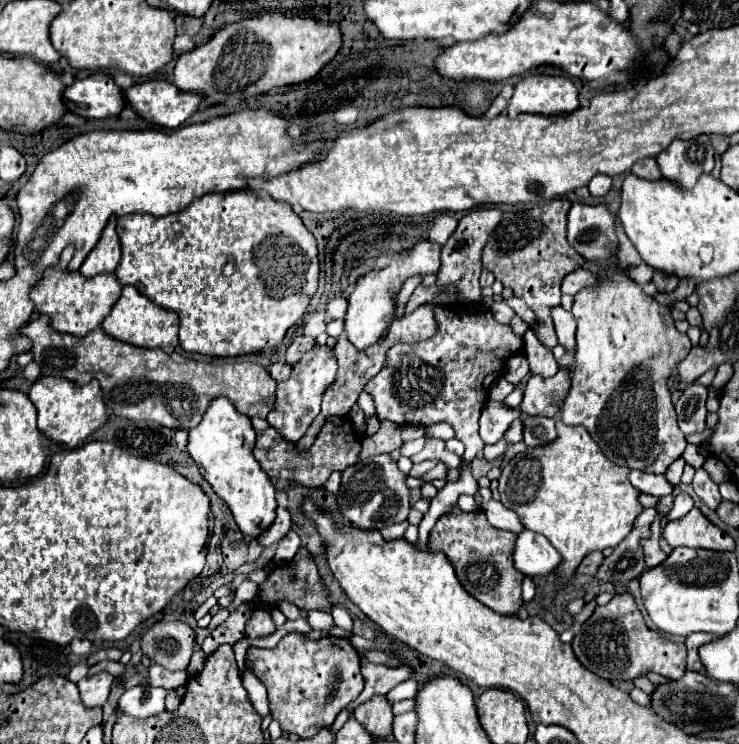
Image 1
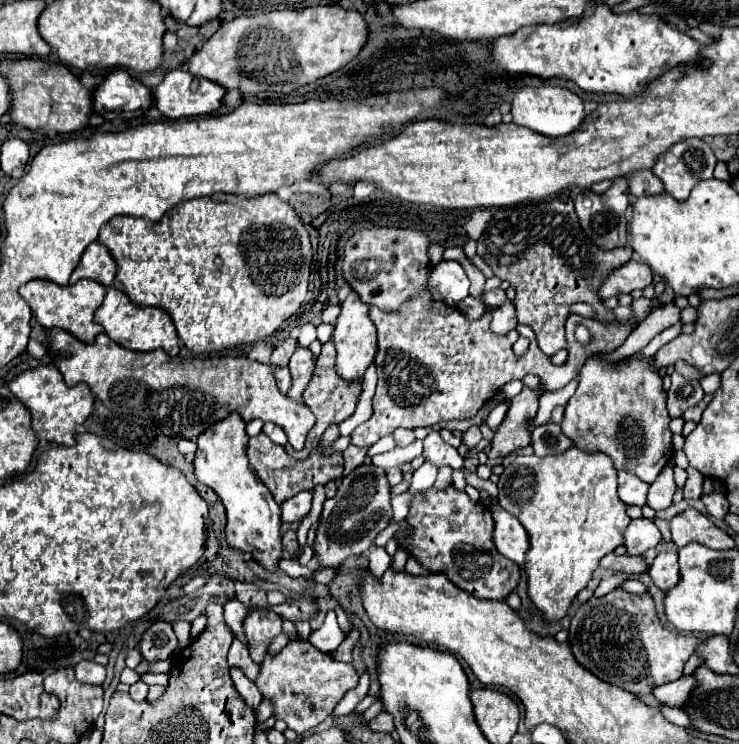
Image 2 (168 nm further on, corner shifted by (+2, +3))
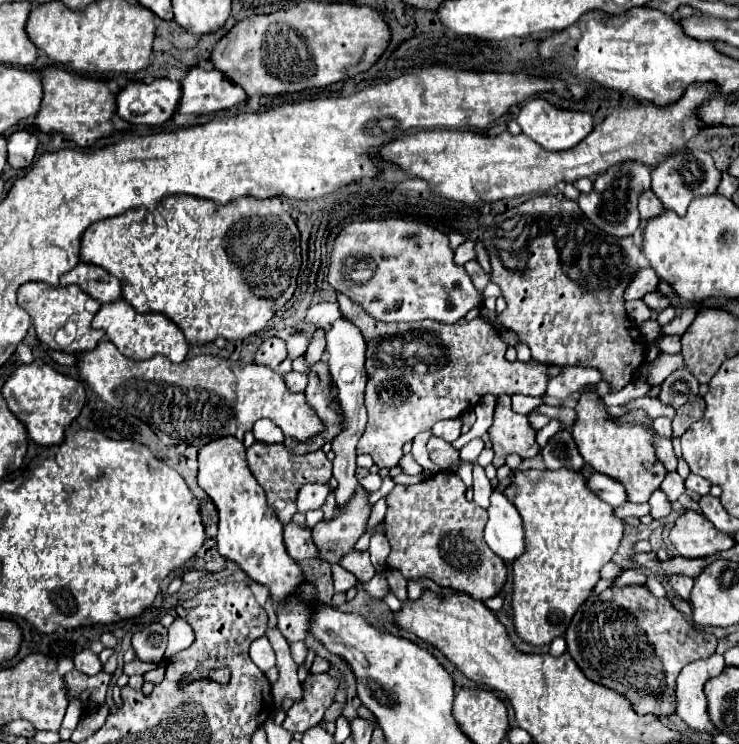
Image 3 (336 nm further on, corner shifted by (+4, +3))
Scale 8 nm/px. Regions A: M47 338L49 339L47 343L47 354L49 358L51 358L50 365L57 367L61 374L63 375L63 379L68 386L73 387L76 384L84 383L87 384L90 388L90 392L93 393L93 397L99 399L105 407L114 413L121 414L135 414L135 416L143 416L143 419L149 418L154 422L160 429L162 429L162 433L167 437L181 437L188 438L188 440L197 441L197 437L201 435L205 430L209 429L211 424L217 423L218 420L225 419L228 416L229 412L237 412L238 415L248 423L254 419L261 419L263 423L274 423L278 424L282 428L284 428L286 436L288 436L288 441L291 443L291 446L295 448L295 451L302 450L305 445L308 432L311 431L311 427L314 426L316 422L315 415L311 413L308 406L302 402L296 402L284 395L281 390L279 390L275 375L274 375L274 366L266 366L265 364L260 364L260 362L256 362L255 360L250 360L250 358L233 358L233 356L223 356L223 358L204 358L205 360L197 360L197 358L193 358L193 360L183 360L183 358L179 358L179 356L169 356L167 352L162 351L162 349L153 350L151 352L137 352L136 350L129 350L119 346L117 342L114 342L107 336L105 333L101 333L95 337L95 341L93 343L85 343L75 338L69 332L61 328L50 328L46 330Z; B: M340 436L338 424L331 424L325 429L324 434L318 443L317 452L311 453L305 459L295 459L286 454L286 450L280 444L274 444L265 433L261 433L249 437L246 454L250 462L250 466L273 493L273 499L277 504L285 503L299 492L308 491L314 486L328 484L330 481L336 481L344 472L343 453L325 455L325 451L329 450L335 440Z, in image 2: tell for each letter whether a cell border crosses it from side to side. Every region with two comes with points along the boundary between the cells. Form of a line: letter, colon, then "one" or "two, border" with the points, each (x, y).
A: one
B: one

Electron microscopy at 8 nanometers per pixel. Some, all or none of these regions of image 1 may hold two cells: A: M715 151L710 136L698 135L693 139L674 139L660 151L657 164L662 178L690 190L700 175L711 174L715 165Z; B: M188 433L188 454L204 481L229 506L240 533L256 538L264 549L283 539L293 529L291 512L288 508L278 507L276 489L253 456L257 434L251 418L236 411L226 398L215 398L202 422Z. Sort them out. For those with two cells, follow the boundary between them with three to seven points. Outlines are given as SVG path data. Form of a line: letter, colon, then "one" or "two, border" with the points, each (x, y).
A: one
B: two, border (277, 506), (274, 519), (256, 538)

